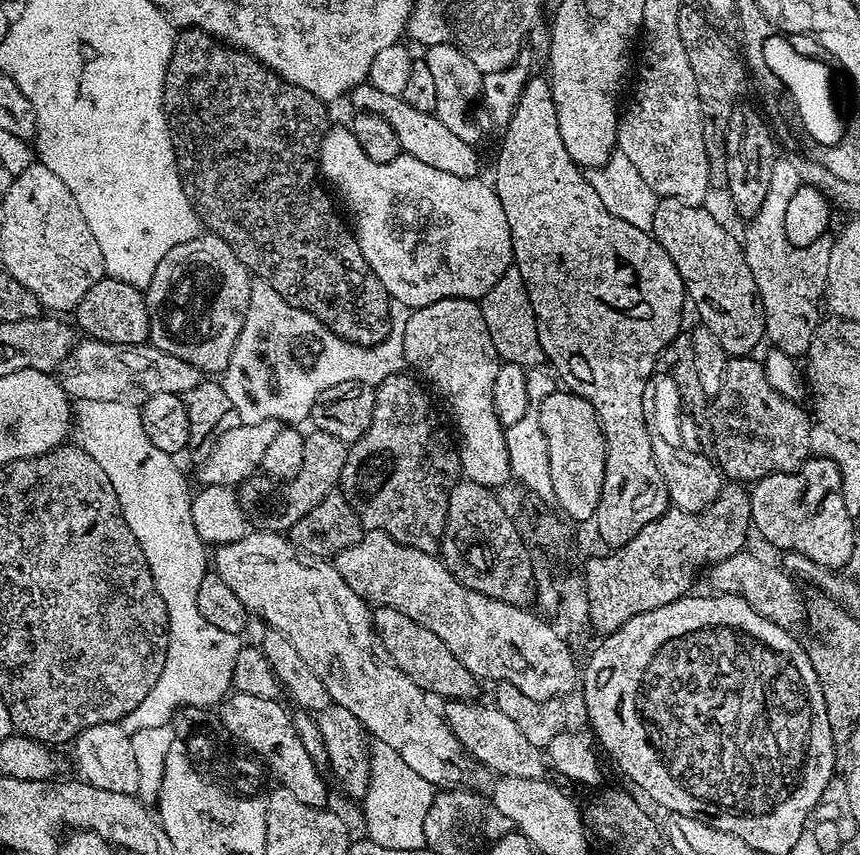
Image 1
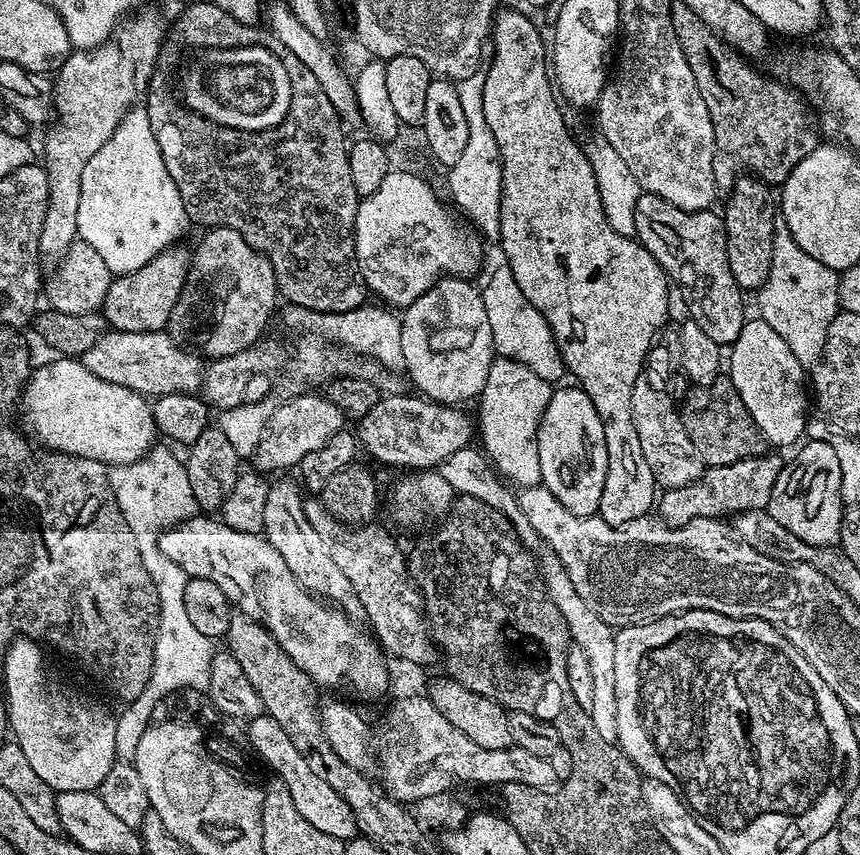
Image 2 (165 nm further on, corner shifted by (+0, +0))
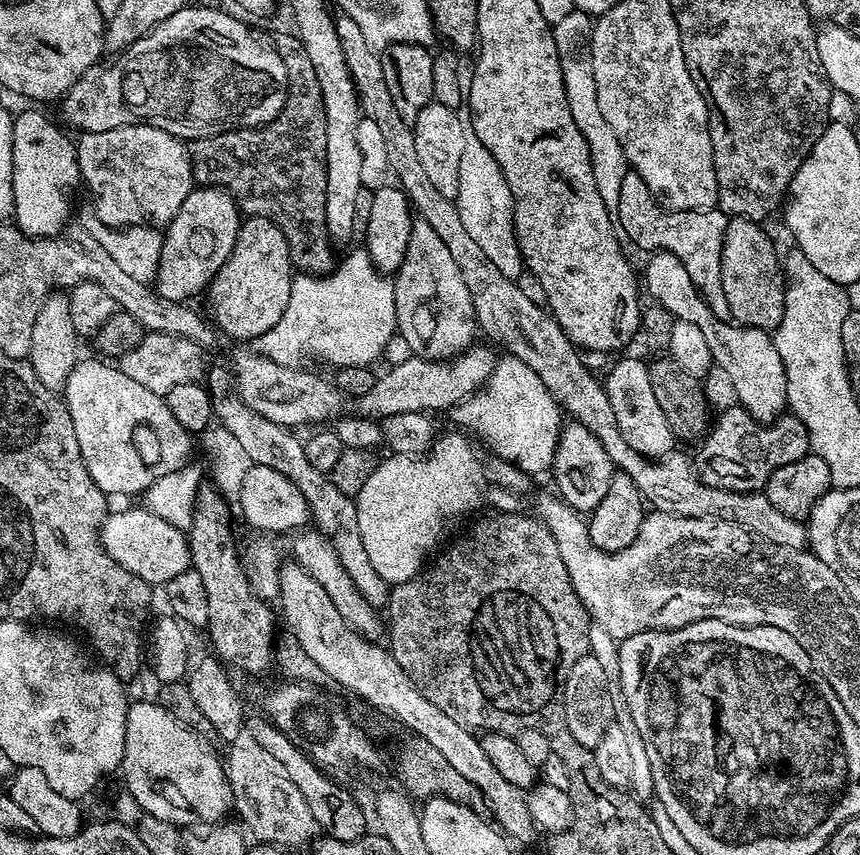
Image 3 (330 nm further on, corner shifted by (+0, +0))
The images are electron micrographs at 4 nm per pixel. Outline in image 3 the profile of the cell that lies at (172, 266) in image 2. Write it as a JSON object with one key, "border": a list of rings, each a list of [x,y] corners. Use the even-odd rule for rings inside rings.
{"border":[[[193,187],[176,217],[163,229],[162,254],[154,281],[156,295],[170,302],[188,302],[193,299],[191,296],[199,292],[201,295],[226,258],[230,258],[241,223],[242,213],[229,192],[222,188]]]}

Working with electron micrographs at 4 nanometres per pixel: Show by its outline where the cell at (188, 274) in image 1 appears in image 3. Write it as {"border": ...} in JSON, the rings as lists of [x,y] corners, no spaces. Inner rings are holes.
{"border":[[[265,216],[247,217],[238,230],[238,238],[234,242],[234,250],[230,250],[230,258],[226,258],[226,262],[206,289],[208,308],[212,311],[211,323],[219,331],[221,328],[226,335],[233,336],[236,340],[255,342],[260,335],[274,327],[282,314],[285,313],[293,277],[294,269],[290,250],[282,230],[278,230],[278,226]]]}

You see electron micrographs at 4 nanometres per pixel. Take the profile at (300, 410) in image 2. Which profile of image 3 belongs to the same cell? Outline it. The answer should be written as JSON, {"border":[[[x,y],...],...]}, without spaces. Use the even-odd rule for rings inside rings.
{"border":[[[479,346],[467,348],[451,360],[425,360],[414,354],[406,362],[391,365],[387,369],[389,372],[381,371],[377,375],[374,390],[370,390],[370,394],[362,394],[355,401],[355,411],[361,417],[383,418],[407,412],[433,414],[443,408],[452,408],[455,404],[456,407],[463,405],[490,378],[497,359],[497,353]]]}

